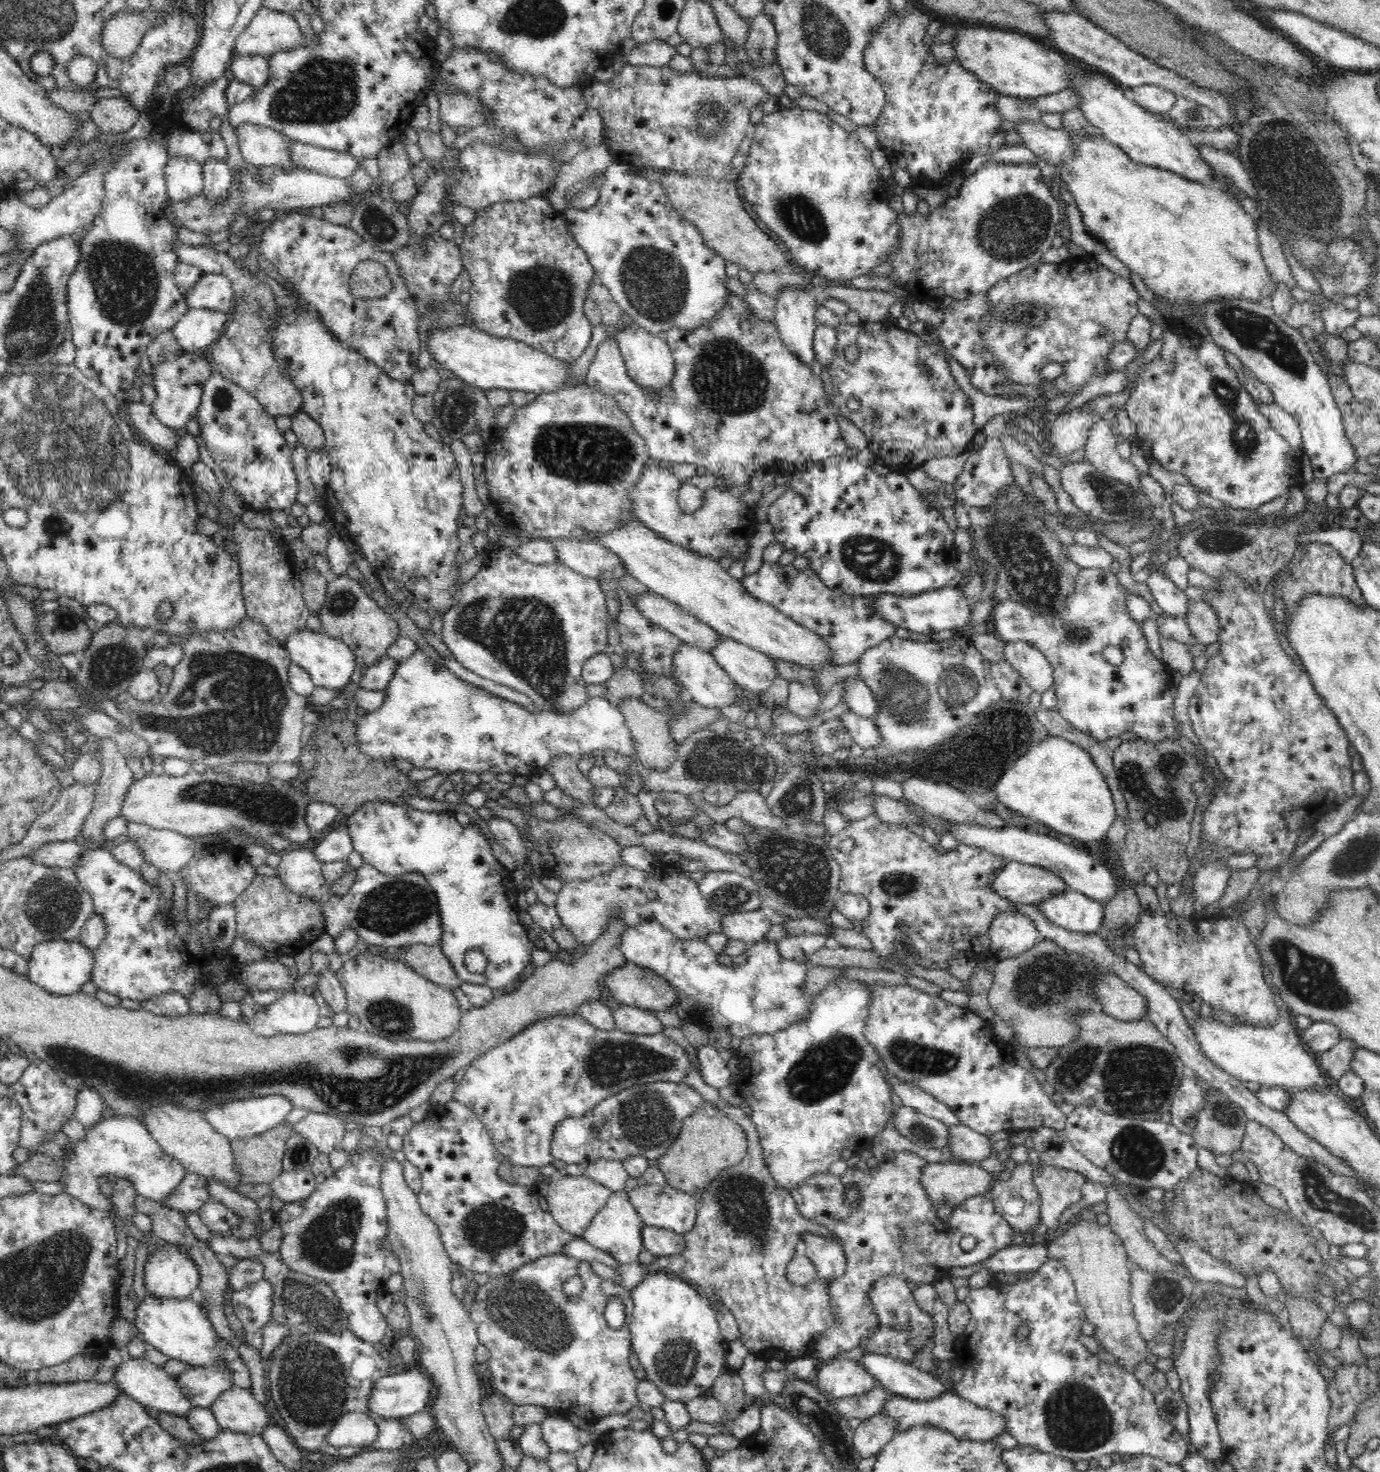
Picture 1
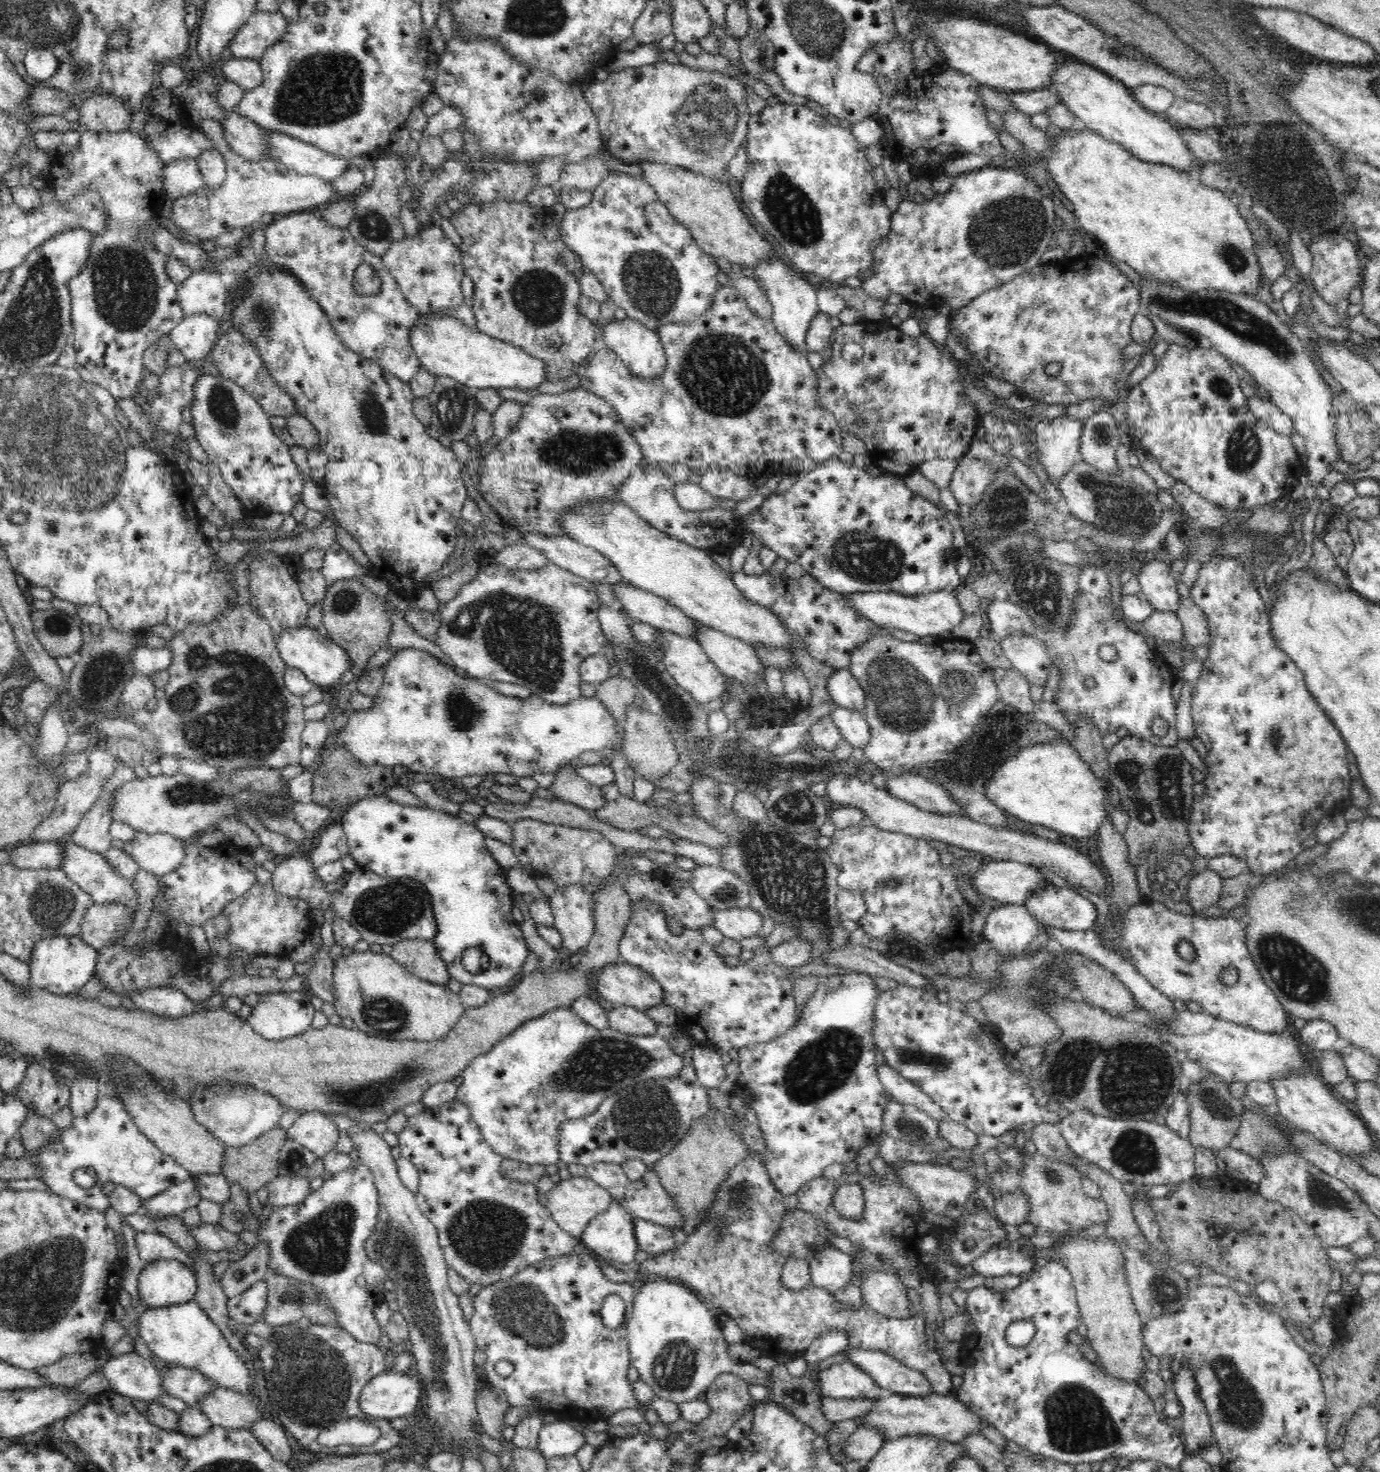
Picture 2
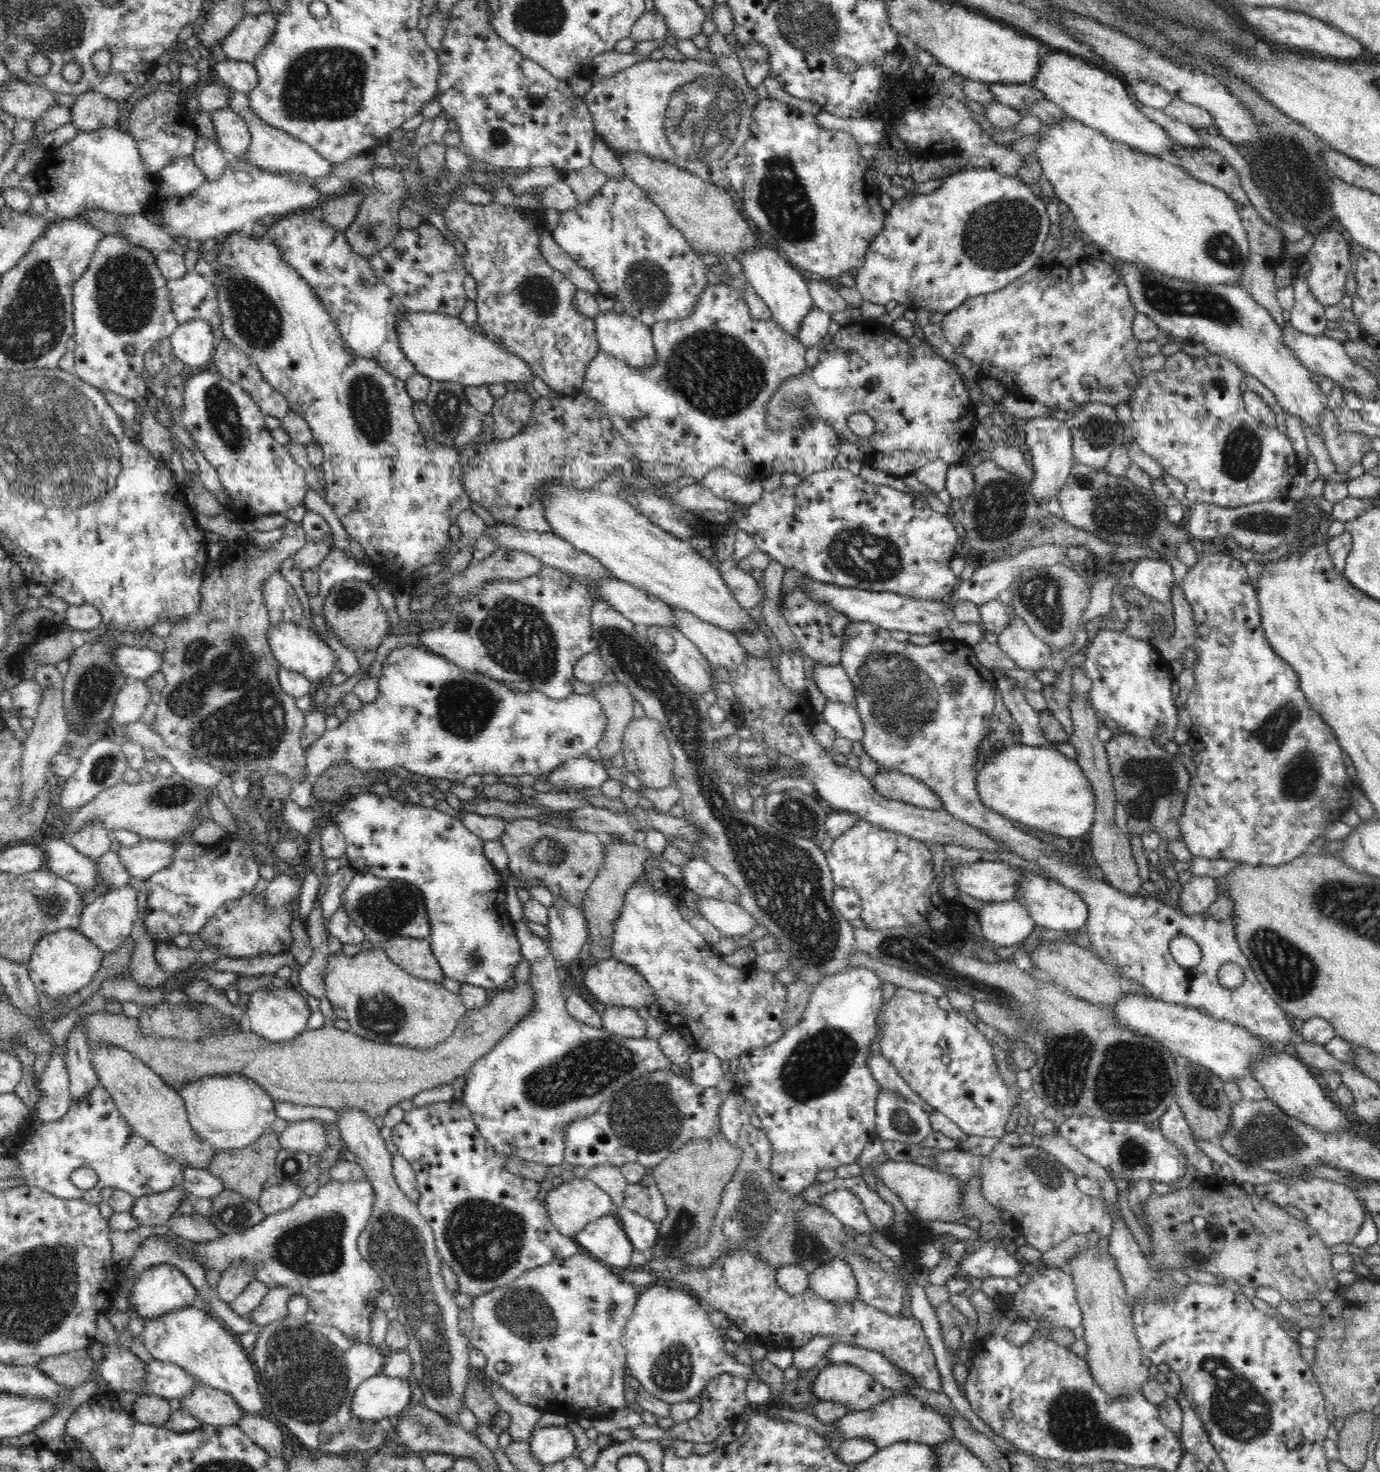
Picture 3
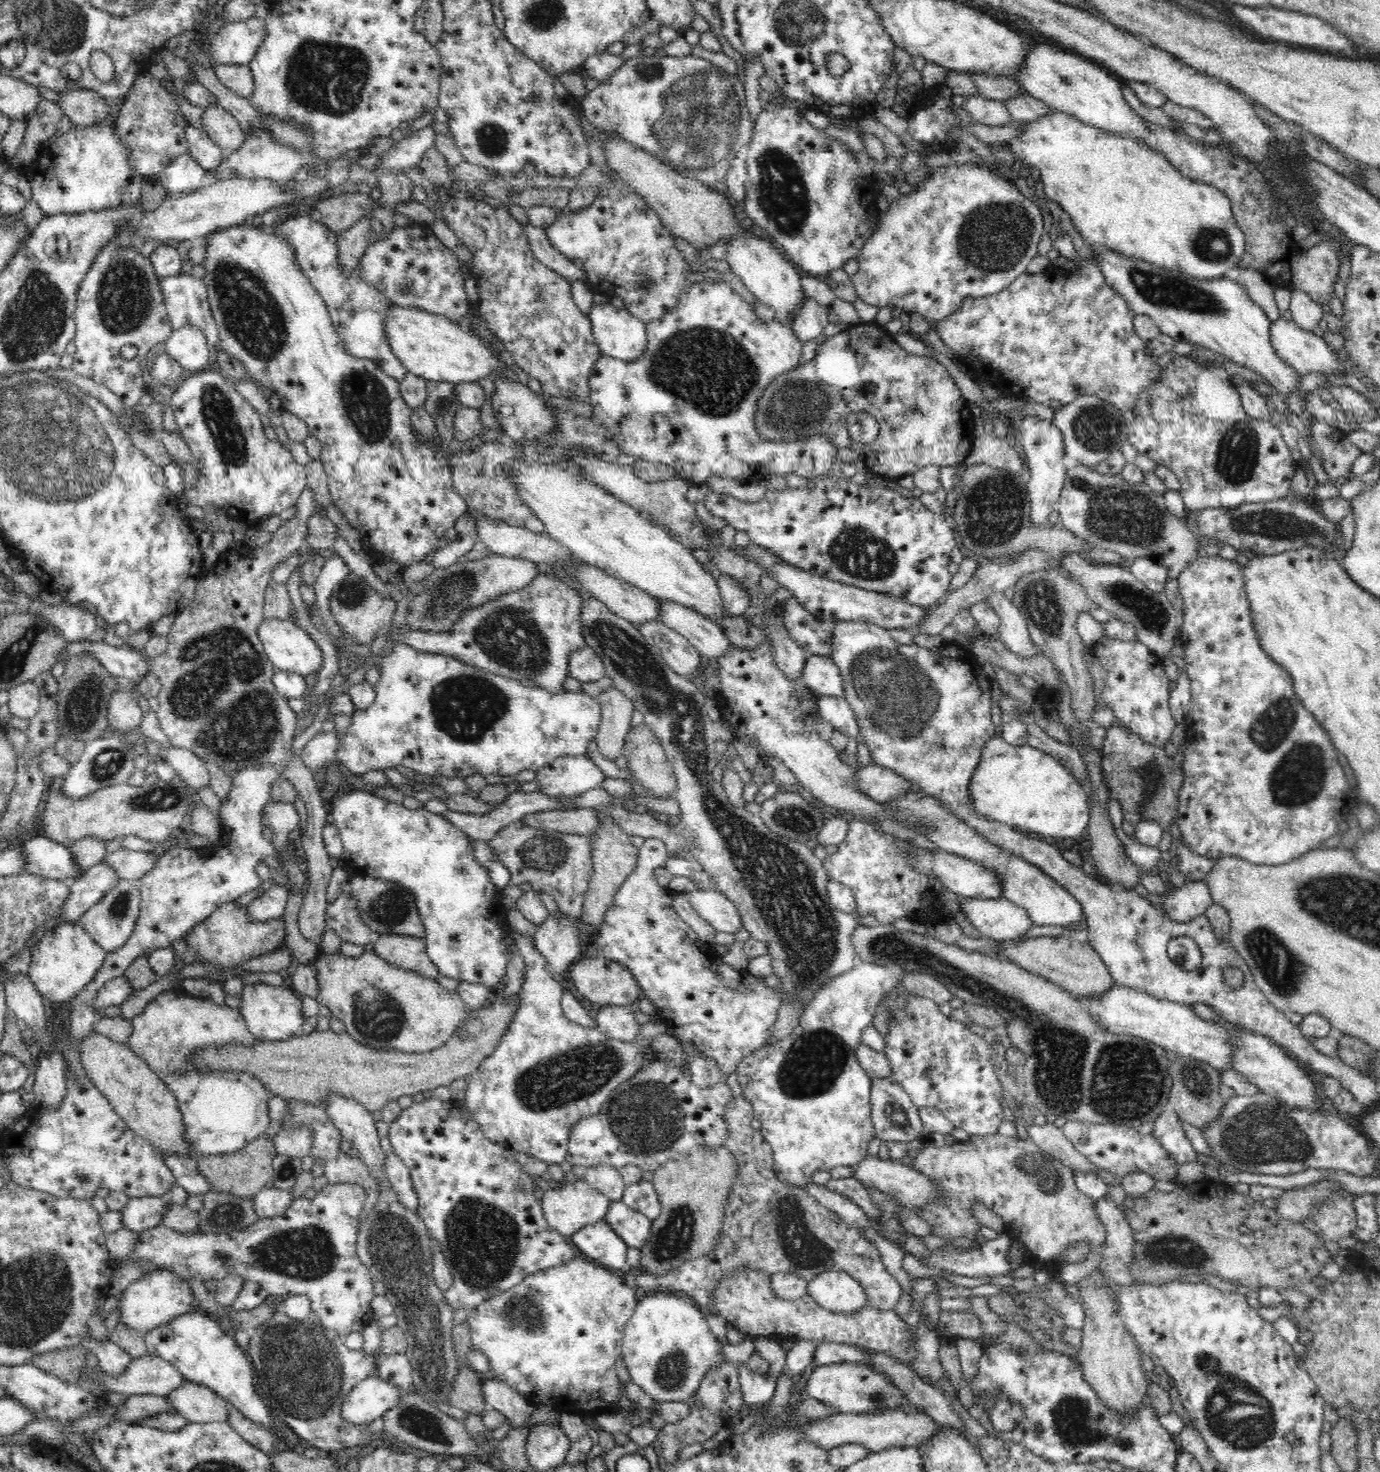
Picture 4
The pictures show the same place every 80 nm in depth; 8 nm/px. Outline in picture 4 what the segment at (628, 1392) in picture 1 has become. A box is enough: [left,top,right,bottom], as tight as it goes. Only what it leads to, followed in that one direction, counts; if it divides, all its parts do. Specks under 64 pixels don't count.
[467,1255,638,1416]

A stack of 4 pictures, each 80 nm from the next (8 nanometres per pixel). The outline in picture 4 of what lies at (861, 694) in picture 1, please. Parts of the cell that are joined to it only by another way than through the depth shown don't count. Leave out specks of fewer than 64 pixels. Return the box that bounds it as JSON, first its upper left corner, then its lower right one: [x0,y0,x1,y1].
[801,657,844,697]

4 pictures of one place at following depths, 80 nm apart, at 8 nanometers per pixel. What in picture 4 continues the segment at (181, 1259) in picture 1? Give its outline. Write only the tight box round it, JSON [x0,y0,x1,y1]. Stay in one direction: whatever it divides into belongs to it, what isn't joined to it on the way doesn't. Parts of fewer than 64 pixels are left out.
[117,1269,196,1335]

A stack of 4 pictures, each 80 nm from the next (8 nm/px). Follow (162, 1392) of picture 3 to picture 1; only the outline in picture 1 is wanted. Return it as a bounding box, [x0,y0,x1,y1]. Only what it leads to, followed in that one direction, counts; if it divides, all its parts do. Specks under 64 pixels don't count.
[175,1367,233,1408]

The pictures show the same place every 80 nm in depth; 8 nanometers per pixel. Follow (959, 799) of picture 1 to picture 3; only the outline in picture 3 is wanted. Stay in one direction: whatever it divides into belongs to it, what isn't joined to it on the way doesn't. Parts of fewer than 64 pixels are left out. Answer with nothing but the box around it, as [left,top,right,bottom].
[869,771,943,810]

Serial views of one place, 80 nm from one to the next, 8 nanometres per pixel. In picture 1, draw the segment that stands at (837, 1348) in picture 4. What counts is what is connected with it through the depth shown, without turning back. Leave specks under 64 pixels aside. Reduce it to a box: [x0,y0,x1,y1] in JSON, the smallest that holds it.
[859,1352,950,1400]

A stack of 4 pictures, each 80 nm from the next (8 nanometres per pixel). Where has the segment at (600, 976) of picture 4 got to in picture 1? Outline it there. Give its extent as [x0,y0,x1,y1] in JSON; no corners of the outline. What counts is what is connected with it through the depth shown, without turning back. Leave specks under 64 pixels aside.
[604,963,680,1011]

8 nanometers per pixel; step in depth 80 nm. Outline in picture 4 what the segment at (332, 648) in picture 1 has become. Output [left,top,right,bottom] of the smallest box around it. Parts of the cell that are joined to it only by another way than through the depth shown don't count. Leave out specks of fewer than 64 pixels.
[258,620,322,677]

